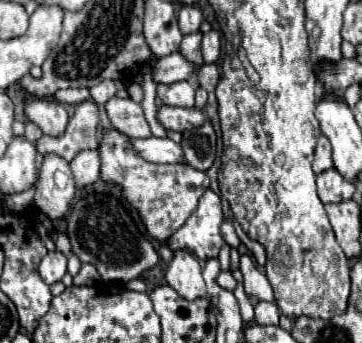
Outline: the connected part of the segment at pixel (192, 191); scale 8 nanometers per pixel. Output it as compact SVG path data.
M104 129L102 141L98 143L98 153L102 181L120 187L124 199L138 211L146 231L158 241L166 241L186 223L190 213L196 209L198 199L208 189L208 175L204 171L192 167L182 169L180 165L146 163L136 155L128 135L118 129Z

